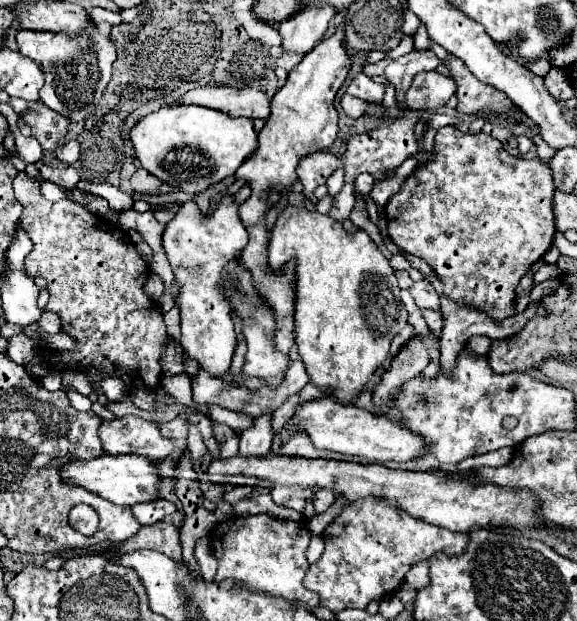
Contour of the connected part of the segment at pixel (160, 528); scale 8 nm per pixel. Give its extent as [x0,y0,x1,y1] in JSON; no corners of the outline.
[118,522,182,558]

